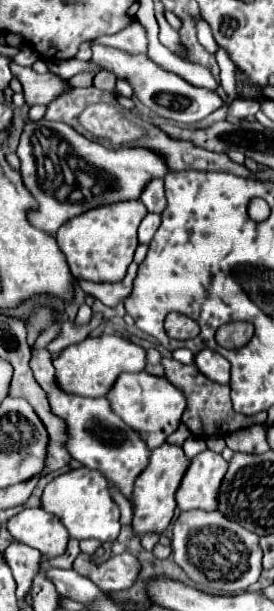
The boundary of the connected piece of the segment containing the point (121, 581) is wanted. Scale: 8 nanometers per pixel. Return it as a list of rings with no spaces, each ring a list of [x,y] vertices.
[[[80,553],[74,561],[74,569],[80,575],[86,575],[88,579],[92,579],[100,589],[104,589],[104,593],[108,593],[108,591],[128,589],[140,573],[140,563],[134,555],[122,553],[102,565],[94,565],[90,563],[88,555]]]

